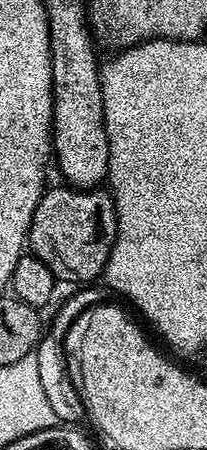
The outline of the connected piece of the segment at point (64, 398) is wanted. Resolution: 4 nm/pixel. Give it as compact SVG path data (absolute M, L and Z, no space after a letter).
M88 285L77 288L72 295L68 296L55 311L52 321L48 323L46 332L43 334L41 341L35 348L33 359L36 361L39 370L40 385L43 386L44 397L51 403L52 409L55 410L59 422L74 425L76 421L82 421L85 418L85 407L82 404L81 392L73 379L68 373L70 365L68 356L65 352L65 339L70 327L75 323L76 317L83 314L90 307L99 306L105 302L107 290L100 285Z

